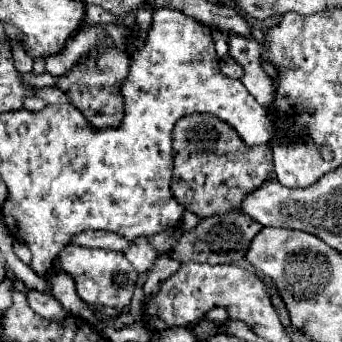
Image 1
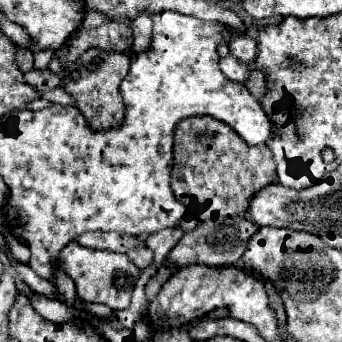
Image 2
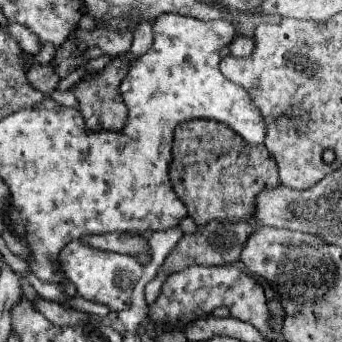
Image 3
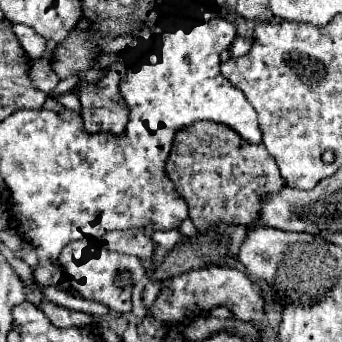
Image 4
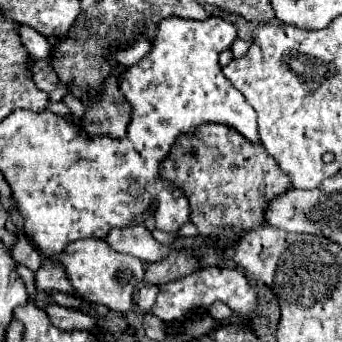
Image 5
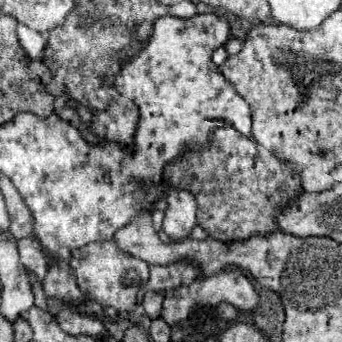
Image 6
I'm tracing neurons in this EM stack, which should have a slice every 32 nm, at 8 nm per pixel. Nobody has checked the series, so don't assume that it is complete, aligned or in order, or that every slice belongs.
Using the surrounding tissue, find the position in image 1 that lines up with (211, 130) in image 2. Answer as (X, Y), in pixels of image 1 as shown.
(211, 130)

